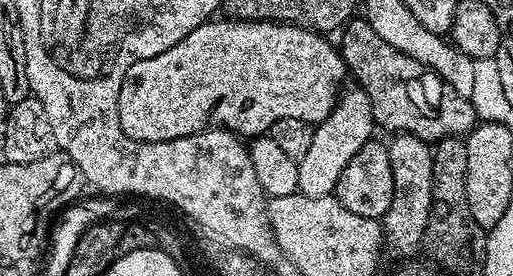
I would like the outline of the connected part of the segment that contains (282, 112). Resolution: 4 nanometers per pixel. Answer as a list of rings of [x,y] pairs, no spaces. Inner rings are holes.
[[[210,20],[201,26],[192,27],[179,44],[167,48],[158,54],[138,58],[131,68],[127,68],[123,84],[119,88],[119,124],[123,124],[123,132],[137,142],[176,142],[192,134],[202,134],[204,130],[231,130],[238,136],[260,136],[275,124],[275,120],[301,120],[310,124],[322,122],[333,111],[334,105],[342,89],[341,77],[346,77],[345,61],[336,45],[328,42],[328,37],[312,30],[304,30],[301,26],[287,26],[279,22],[238,22],[236,20]]]

